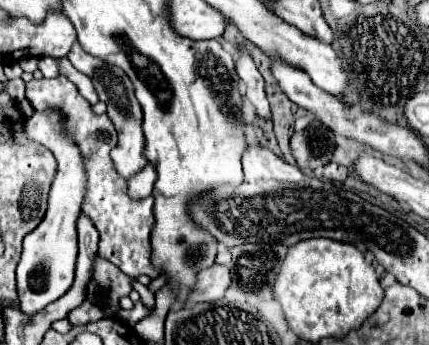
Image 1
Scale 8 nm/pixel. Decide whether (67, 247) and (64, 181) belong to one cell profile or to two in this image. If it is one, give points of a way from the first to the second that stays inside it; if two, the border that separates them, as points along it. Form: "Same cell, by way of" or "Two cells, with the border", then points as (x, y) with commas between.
Same cell, by way of (66, 225)

